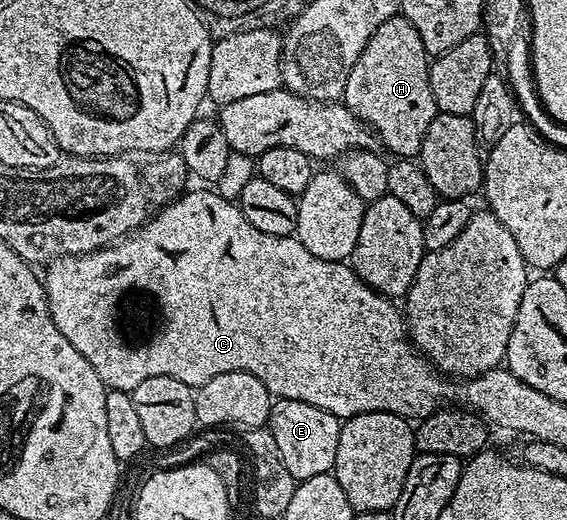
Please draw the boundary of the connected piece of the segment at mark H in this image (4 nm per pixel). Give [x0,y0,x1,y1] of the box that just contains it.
[342,16,439,158]

